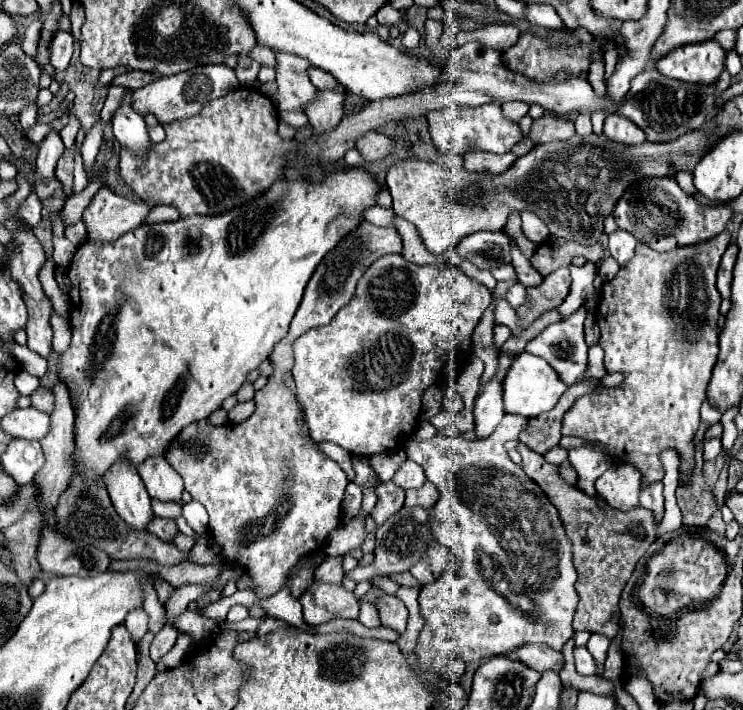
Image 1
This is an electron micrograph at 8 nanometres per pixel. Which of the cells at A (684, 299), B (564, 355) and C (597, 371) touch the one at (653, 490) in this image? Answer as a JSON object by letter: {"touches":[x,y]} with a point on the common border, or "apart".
{"A":{"touches":[651,483]},"B":"apart","C":"apart"}

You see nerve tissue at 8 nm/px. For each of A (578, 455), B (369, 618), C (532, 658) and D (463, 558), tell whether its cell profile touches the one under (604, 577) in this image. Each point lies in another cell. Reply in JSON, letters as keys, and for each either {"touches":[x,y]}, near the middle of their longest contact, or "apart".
{"A":{"touches":[584,491]},"B":"apart","C":"apart","D":{"touches":[566,537]}}

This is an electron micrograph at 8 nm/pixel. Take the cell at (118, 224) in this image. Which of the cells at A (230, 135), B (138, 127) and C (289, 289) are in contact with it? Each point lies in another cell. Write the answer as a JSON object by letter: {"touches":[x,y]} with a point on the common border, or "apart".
{"A":{"touches":[146,200]},"B":"apart","C":{"touches":[116,238]}}

